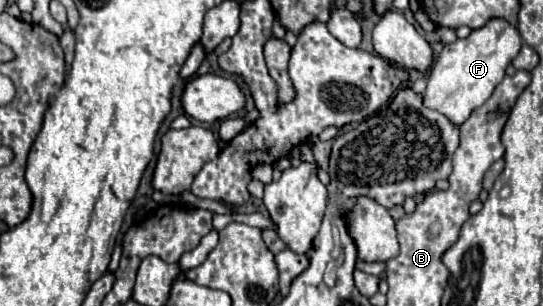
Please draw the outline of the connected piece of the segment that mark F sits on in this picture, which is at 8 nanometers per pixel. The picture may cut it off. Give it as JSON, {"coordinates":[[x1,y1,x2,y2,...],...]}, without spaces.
{"coordinates":[[490,20,484,28,472,30,464,40,446,44,432,64,432,74,424,92,426,108,442,112,452,124,462,124,476,106,482,106,490,92,502,82,506,66,520,52,522,38,518,30,504,20]]}

